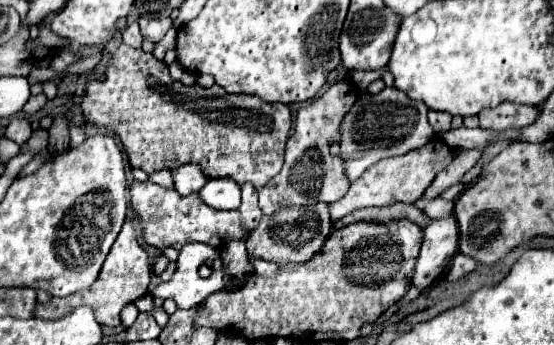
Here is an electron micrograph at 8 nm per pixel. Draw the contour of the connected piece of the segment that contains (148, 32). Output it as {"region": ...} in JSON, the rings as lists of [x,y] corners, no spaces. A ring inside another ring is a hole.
{"region":[[[141,17],[139,19],[139,27],[141,27],[141,35],[151,41],[157,43],[165,37],[165,33],[169,31],[169,27],[173,25],[171,19],[149,19],[149,17]]]}

